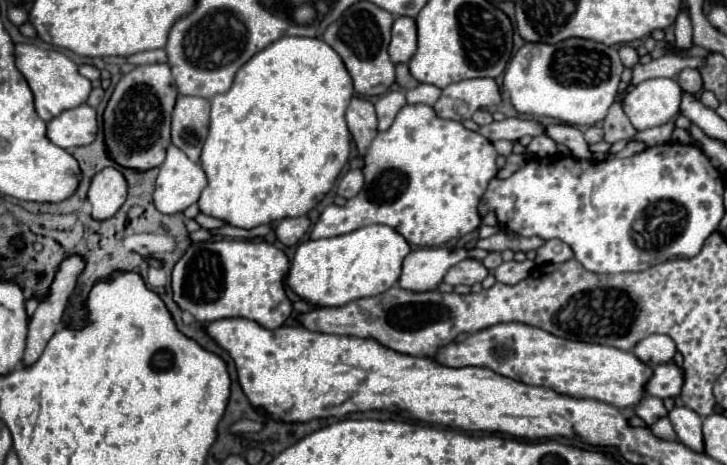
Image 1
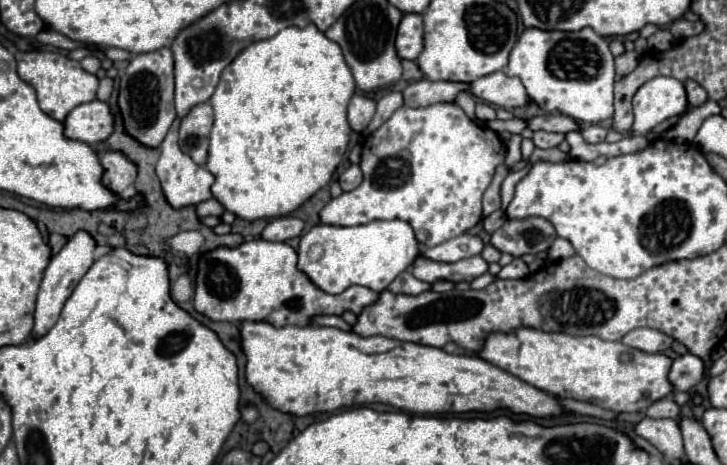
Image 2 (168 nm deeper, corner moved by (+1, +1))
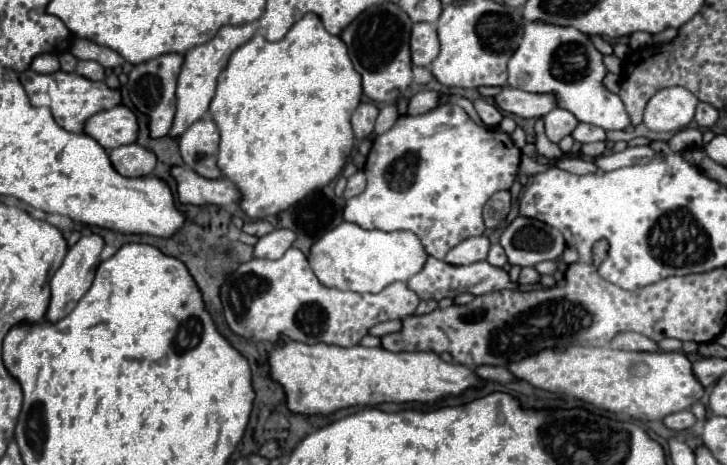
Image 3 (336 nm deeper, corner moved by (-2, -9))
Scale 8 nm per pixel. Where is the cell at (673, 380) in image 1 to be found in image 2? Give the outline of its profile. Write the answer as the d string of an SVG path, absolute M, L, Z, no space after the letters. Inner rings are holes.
M686 353L674 359L674 365L668 377L674 385L674 391L690 391L696 383L702 381L704 373L706 373L704 361L692 353Z

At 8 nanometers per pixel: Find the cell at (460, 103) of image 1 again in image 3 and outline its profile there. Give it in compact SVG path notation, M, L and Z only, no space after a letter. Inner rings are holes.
M509 85L501 87L501 93L495 95L493 101L501 111L521 119L539 119L555 109L553 95L533 95Z

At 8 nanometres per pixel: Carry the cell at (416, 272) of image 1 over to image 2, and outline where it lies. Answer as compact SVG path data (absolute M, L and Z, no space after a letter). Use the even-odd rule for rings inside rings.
M464 233L464 235L458 235L456 239L448 239L448 241L436 245L436 247L424 249L422 255L428 257L428 259L434 259L434 261L452 263L452 261L460 261L460 259L480 255L482 249L484 249L484 243L478 235Z

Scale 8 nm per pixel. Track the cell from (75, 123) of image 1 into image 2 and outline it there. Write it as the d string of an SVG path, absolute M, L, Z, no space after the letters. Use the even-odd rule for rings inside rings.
M96 99L72 109L64 121L64 127L66 137L96 145L110 137L110 133L114 131L114 115L108 103Z

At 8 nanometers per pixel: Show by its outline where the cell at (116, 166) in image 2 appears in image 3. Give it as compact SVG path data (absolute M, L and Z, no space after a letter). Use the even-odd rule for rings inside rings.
M123 145L111 151L111 165L123 177L147 177L155 169L157 157L151 151L145 151L141 145Z

